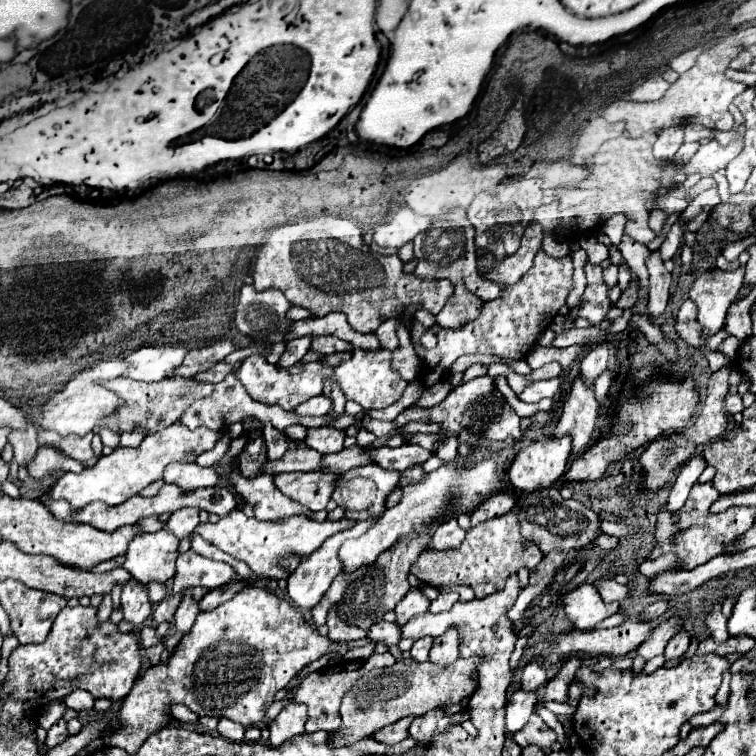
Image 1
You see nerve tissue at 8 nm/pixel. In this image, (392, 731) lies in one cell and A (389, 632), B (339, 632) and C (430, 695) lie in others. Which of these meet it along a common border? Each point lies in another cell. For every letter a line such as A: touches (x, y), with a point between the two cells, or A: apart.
A: apart
B: apart
C: touches (392, 723)

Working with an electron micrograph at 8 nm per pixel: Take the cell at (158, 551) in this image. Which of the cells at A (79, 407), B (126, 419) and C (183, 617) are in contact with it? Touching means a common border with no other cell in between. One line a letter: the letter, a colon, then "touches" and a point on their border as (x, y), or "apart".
A: apart
B: apart
C: apart

